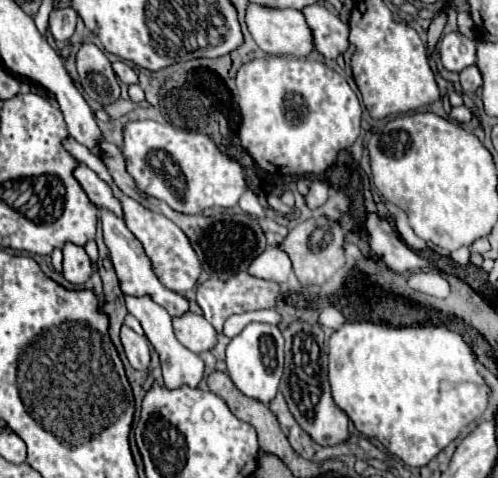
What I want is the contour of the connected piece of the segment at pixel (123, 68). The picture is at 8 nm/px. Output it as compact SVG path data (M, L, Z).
M116 61L116 63L112 63L112 69L114 69L114 73L118 75L118 79L120 79L122 83L126 83L126 85L138 83L138 75L136 75L136 71L134 71L130 65L126 65L126 63L122 63L122 61Z

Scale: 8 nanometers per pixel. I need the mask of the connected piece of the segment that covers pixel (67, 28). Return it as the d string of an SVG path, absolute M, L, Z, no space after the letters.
M72 7L56 9L50 13L50 33L56 41L68 41L74 35L78 15L72 11Z

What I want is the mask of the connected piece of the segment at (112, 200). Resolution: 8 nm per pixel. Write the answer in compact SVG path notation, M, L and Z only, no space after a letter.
M80 165L74 171L74 177L78 179L78 183L82 185L82 189L86 191L88 199L98 207L98 209L108 209L114 215L118 215L120 219L124 219L124 211L122 211L122 203L118 201L118 197L112 193L112 187L102 181L94 171L90 171L90 167Z

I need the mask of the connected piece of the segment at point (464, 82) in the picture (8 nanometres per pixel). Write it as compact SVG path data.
M470 65L460 71L460 85L464 93L474 93L478 87L482 87L482 73L478 65Z

